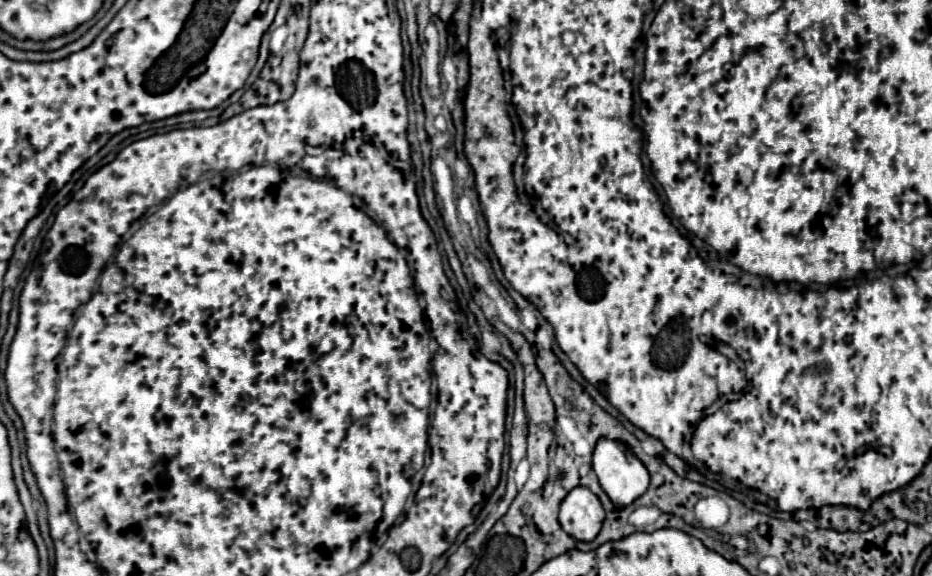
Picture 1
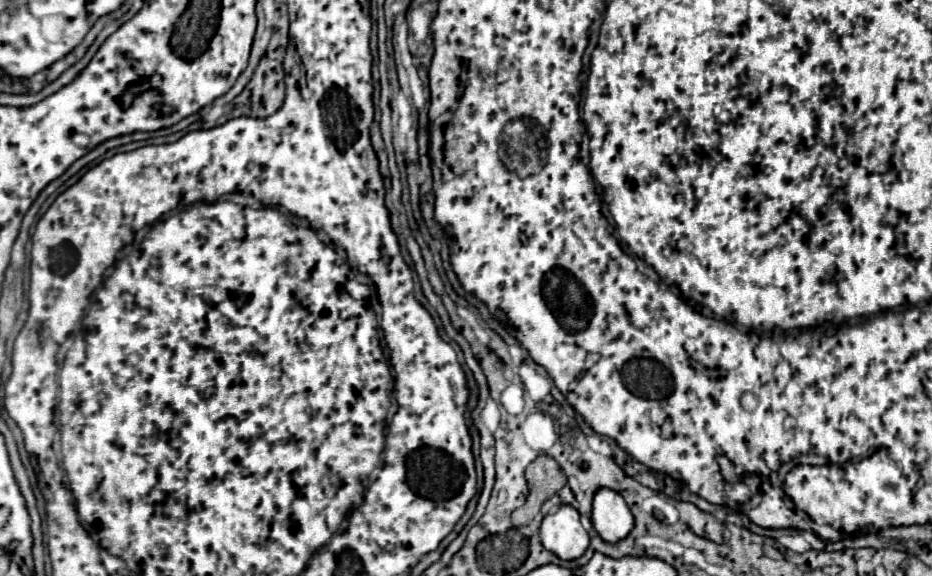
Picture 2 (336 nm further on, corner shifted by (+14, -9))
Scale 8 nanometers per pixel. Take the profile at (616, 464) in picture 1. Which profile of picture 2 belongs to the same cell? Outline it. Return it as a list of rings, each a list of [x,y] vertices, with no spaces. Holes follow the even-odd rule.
[[[599,488],[593,496],[593,526],[605,542],[619,542],[633,530],[633,514],[619,492]]]

